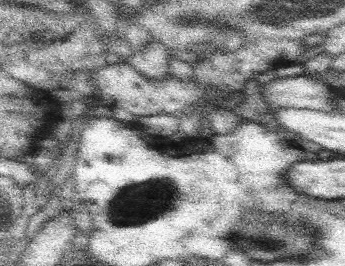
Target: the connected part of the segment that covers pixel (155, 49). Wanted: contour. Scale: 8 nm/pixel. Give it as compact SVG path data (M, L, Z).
M153 38L145 48L138 50L129 64L143 74L148 81L162 82L168 79L169 58L172 52L156 38Z

